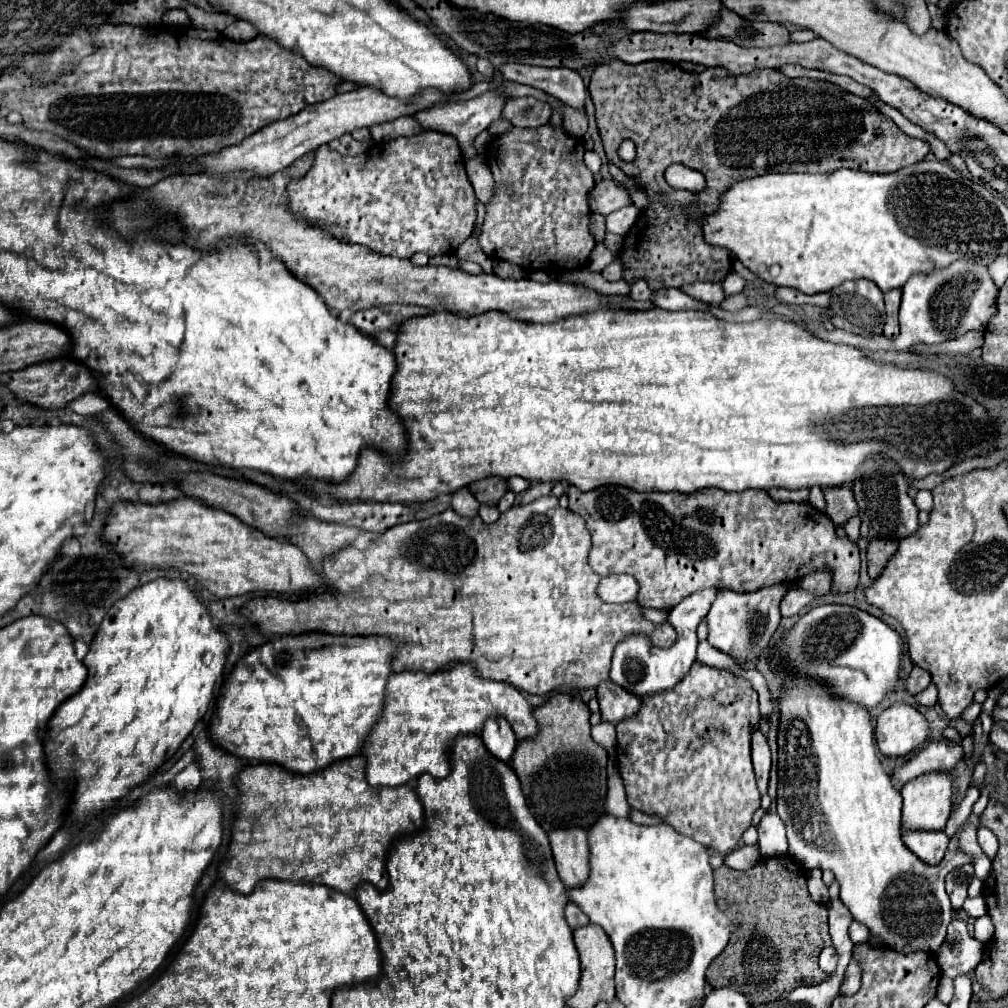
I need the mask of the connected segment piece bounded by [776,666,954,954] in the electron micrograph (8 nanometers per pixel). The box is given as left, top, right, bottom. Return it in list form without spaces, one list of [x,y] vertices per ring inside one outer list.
[[[782,666],[782,670],[778,670],[778,674],[782,676],[782,690],[778,696],[778,704],[780,704],[780,728],[778,728],[778,816],[784,820],[786,830],[788,830],[788,844],[790,844],[790,854],[804,866],[804,868],[820,868],[820,870],[832,870],[838,884],[840,884],[840,900],[842,904],[850,910],[850,914],[854,916],[854,920],[866,924],[870,928],[872,934],[880,936],[886,946],[890,946],[892,950],[898,952],[916,952],[916,950],[924,950],[924,952],[936,952],[938,946],[942,944],[947,935],[947,926],[954,918],[954,910],[950,904],[950,898],[945,890],[945,877],[952,870],[942,870],[940,864],[936,866],[928,866],[924,864],[920,858],[916,858],[904,844],[900,838],[900,812],[902,812],[902,796],[900,792],[892,786],[890,776],[884,772],[878,754],[876,754],[876,746],[874,746],[874,728],[872,728],[872,718],[866,706],[862,704],[852,704],[846,698],[840,696],[832,696],[832,688],[826,682],[820,682],[812,676],[804,676],[798,672],[792,672],[788,668]]]

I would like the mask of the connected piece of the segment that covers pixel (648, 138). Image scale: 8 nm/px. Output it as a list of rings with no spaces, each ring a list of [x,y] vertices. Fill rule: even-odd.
[[[612,60],[594,70],[588,90],[596,106],[596,120],[608,160],[628,176],[634,176],[650,196],[650,208],[640,214],[638,224],[624,238],[622,260],[628,282],[634,280],[634,276],[642,276],[652,288],[680,288],[696,280],[722,282],[732,268],[728,250],[708,244],[702,236],[700,224],[696,224],[696,220],[682,210],[682,204],[698,202],[704,214],[714,214],[720,206],[720,196],[732,184],[746,178],[768,172],[832,174],[840,168],[888,174],[924,160],[930,152],[930,146],[924,140],[906,136],[890,118],[870,104],[870,100],[862,100],[860,96],[854,96],[830,82],[786,78],[776,70],[754,70],[742,76],[728,76],[724,68],[706,68],[704,72],[696,74],[680,70],[678,64],[664,60],[642,62],[638,66]],[[626,138],[636,144],[636,158],[630,164],[622,162],[616,154],[620,142]],[[672,164],[682,164],[702,172],[706,178],[706,188],[700,194],[694,194],[690,190],[676,190],[668,186],[664,180],[664,170]]]

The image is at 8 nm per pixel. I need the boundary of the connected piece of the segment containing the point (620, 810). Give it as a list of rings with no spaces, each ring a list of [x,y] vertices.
[[[616,766],[608,768],[608,796],[606,796],[606,812],[614,816],[628,816],[630,806],[626,802],[624,784]]]

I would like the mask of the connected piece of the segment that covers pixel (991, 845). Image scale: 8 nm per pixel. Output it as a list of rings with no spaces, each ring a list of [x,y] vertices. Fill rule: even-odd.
[[[978,828],[978,844],[982,848],[982,852],[988,856],[988,858],[994,858],[996,852],[998,852],[998,840],[994,836],[992,830],[988,828]]]

